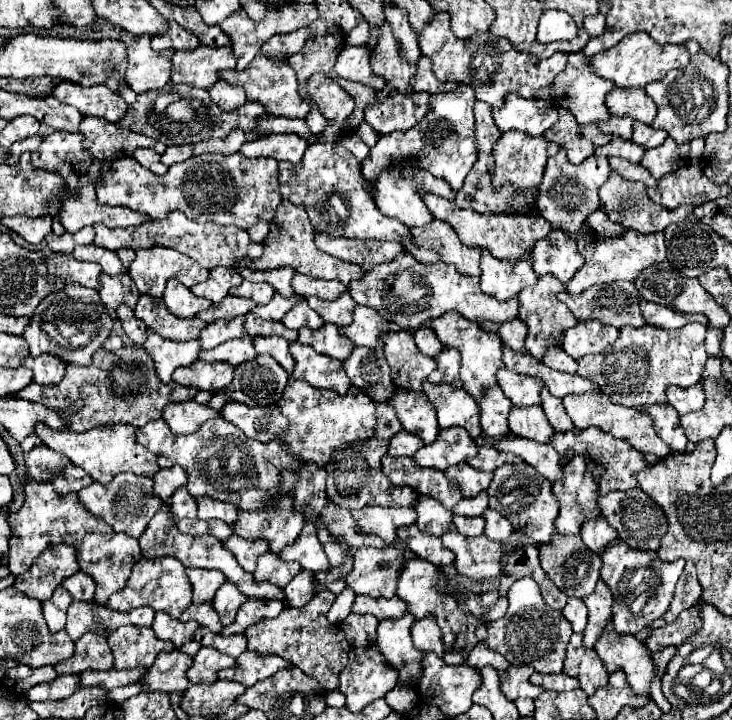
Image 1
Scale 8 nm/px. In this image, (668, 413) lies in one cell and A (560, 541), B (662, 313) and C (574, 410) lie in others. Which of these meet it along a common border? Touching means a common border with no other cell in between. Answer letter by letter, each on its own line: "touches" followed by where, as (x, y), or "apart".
A: apart
B: apart
C: touches (655, 429)

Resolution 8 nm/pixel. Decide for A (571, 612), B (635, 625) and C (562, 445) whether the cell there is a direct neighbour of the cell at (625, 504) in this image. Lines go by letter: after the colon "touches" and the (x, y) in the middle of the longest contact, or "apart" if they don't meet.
A: apart
B: touches (635, 548)
C: touches (618, 490)

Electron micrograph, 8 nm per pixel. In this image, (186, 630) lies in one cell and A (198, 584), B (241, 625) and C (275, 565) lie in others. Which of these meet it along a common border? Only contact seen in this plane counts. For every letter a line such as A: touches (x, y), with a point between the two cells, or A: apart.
A: apart
B: apart
C: apart

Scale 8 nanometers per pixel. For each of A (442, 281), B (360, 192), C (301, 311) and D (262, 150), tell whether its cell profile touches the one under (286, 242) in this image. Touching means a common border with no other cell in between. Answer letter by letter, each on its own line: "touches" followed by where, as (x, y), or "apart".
A: touches (358, 279)
B: touches (305, 210)
C: apart
D: apart

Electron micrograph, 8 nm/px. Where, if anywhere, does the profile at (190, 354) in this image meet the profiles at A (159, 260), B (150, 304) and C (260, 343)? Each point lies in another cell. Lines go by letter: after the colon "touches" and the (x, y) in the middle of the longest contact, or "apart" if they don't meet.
A: apart
B: touches (170, 338)
C: apart

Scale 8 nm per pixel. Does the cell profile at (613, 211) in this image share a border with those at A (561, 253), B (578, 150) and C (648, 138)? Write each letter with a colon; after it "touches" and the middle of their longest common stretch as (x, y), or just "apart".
A: apart
B: apart
C: apart

